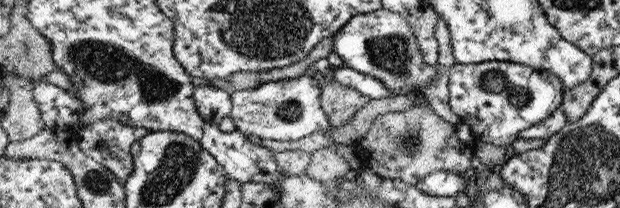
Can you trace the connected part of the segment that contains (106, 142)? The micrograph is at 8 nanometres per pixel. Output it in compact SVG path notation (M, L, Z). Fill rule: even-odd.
M103 119L83 127L79 133L81 149L85 154L104 162L119 179L128 181L137 169L133 147L152 131L117 119Z

